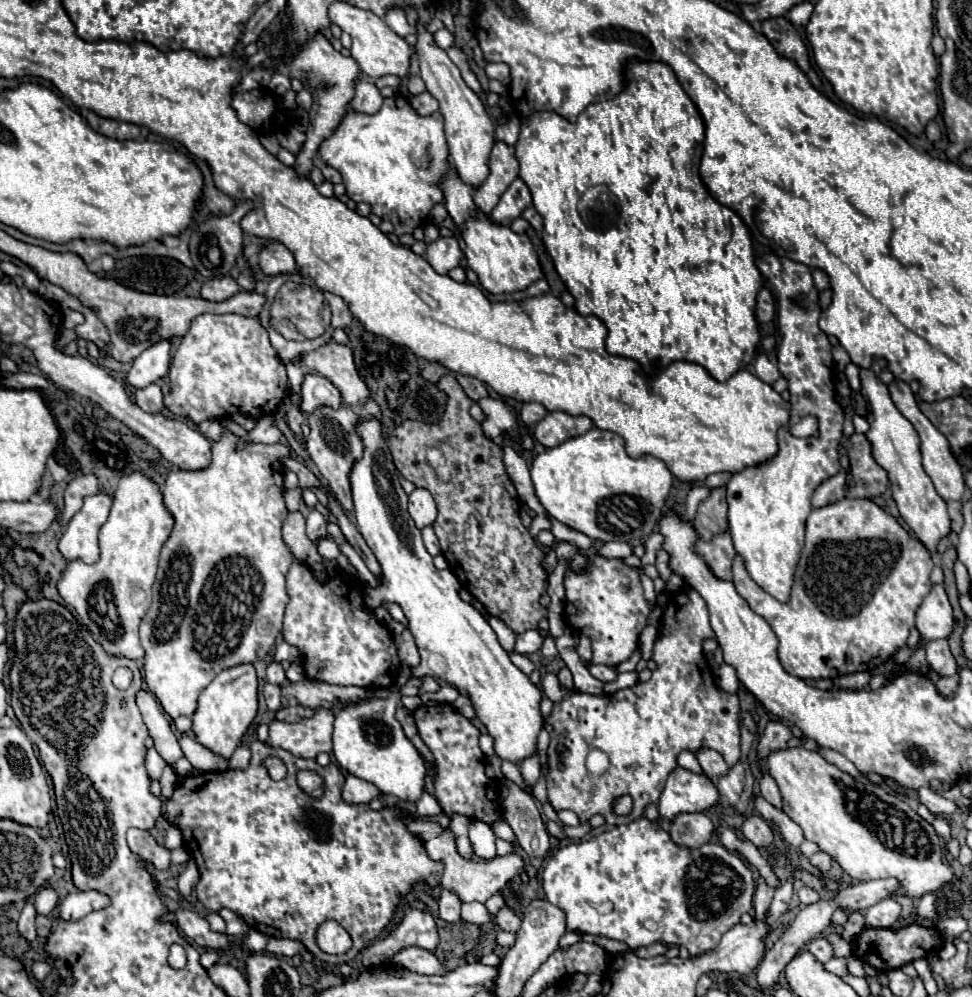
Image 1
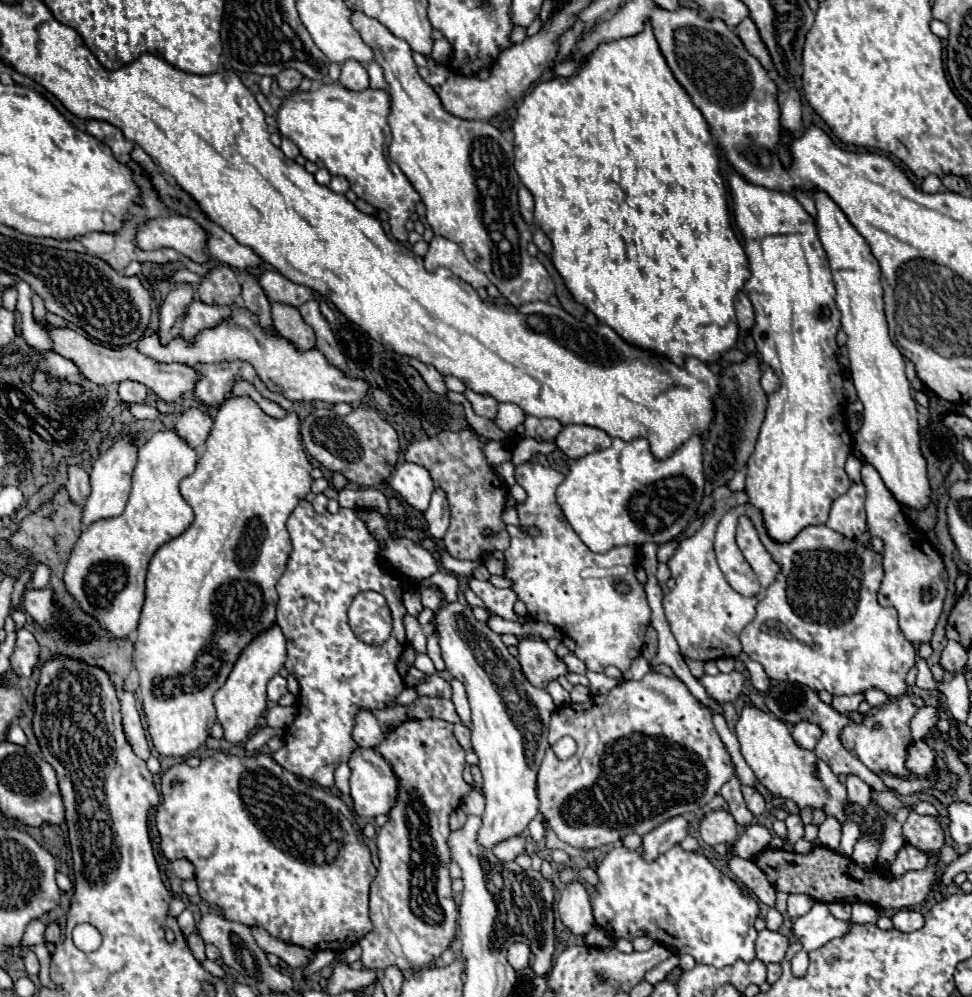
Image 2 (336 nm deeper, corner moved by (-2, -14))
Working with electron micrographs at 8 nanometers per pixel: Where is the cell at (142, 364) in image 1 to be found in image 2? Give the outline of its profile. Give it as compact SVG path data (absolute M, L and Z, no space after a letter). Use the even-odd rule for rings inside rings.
M188 284L176 286L168 298L162 302L162 308L158 312L158 340L160 344L170 344L174 338L180 336L182 332L182 322L184 314L194 300L194 290Z

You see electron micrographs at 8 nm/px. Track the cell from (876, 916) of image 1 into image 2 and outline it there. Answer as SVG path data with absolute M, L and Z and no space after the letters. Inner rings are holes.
M910 908L896 910L892 914L892 922L894 922L894 928L900 932L914 932L914 930L920 930L924 926L922 914L916 910L910 910Z

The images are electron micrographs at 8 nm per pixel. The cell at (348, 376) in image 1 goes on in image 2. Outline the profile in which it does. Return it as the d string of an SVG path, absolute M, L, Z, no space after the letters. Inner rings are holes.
M272 304L272 320L274 320L276 330L282 334L282 338L292 342L298 352L316 348L314 330L308 324L304 324L296 308Z

